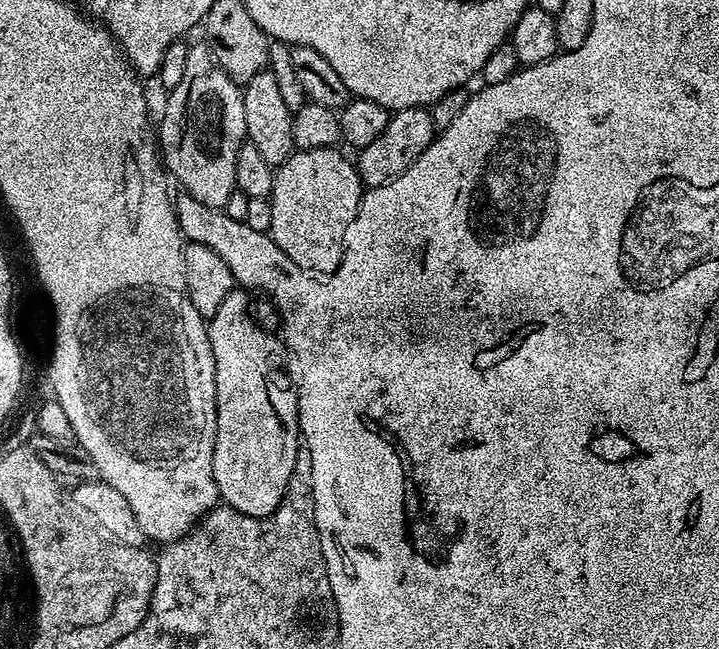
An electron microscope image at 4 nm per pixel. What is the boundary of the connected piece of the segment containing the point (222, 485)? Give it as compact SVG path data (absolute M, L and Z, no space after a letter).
M233 290L230 295L222 302L222 306L218 306L218 310L212 317L210 317L210 323L208 324L208 337L210 338L210 346L212 347L212 353L214 354L214 370L216 371L216 441L214 442L214 482L218 486L218 490L220 491L220 500L223 501L225 505L229 508L233 508L234 510L238 510L242 514L246 514L247 516L268 516L272 513L275 508L277 508L282 502L282 498L286 494L286 490L288 489L288 483L290 482L290 474L294 470L294 462L296 461L296 455L298 454L298 450L302 446L302 437L300 434L300 411L298 410L298 406L296 405L296 385L294 383L293 377L290 375L289 369L288 372L284 369L284 356L286 360L286 349L282 343L281 337L279 335L271 336L270 333L267 332L266 329L263 328L262 325L256 324L256 320L254 317L248 313L248 297L249 293L244 290Z

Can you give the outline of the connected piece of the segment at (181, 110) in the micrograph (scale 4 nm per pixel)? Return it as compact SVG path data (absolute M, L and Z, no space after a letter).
M193 43L186 54L186 71L182 74L182 82L170 89L167 96L168 101L164 104L164 117L160 120L160 128L158 124L158 148L162 153L162 163L170 173L171 179L175 183L177 180L183 191L198 198L202 206L222 210L230 194L237 191L238 150L246 142L246 110L241 85L235 84L226 74L226 70L218 66L207 43Z

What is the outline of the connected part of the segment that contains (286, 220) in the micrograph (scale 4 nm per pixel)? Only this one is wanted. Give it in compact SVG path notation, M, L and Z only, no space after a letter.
M306 148L293 151L286 162L282 162L275 169L272 177L272 195L270 201L273 208L273 220L270 235L274 242L282 248L283 253L302 268L302 270L318 274L331 274L342 262L344 257L344 239L346 226L354 222L358 214L358 206L362 195L360 173L350 159L336 148Z

